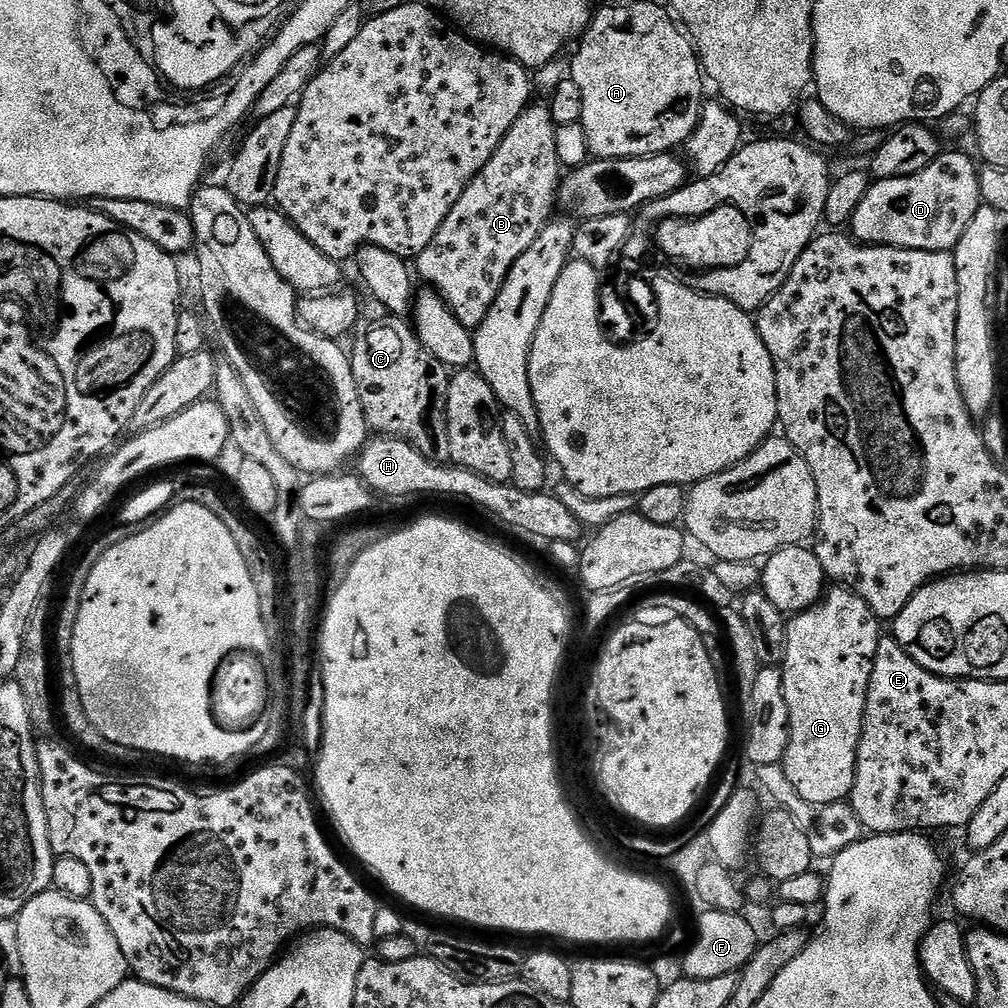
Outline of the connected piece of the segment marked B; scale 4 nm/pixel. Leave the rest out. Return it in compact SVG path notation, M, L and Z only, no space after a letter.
M533 103L525 108L524 112L518 118L518 122L514 122L514 126L510 126L510 130L506 134L506 138L502 138L502 142L498 146L498 150L494 150L494 154L490 158L490 162L486 166L482 166L482 170L470 182L470 186L466 186L466 190L462 194L462 198L458 198L458 202L454 202L454 210L450 210L450 214L446 214L446 222L442 222L442 226L438 226L438 234L434 234L434 242L430 242L430 246L426 246L426 250L422 250L422 254L415 257L414 272L417 277L420 276L425 280L427 287L444 300L444 304L452 312L453 321L457 325L460 324L468 330L474 330L482 322L482 318L486 318L486 314L490 314L490 310L494 306L494 298L498 298L498 294L502 290L502 286L506 282L506 278L510 274L510 268L514 266L514 262L518 262L518 258L522 258L522 254L526 254L526 250L530 250L530 246L534 246L534 238L538 238L538 234L542 234L542 230L553 219L554 213L558 208L558 193L560 191L560 182L562 179L562 169L558 162L558 149L554 143L554 134L556 133L556 123L552 121L551 110L543 103Z

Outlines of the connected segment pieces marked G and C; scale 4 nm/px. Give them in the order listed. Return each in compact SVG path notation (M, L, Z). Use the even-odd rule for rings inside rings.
M832 586L817 604L804 612L795 613L787 621L786 650L782 671L786 710L790 710L790 742L783 758L786 778L798 794L811 804L839 804L852 794L856 777L856 755L860 749L866 698L874 670L874 654L882 638L881 621L849 588Z
M391 314L383 318L385 320L370 325L357 338L356 345L350 348L354 382L358 386L358 398L362 402L369 429L382 436L393 436L406 441L410 446L414 446L414 450L418 450L436 464L447 464L452 459L446 419L449 369L434 354L430 354L426 346L422 346L413 325L407 319Z

